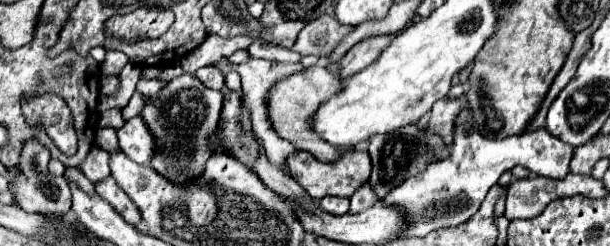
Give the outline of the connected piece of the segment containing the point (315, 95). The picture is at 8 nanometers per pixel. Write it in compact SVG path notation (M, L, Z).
M322 64L306 68L294 76L288 76L282 82L278 82L268 94L268 114L270 114L270 120L272 120L278 136L292 142L298 150L306 150L306 152L314 154L322 162L338 160L346 150L338 150L336 146L322 142L322 138L318 138L318 134L314 134L314 130L310 130L310 114L314 114L314 110L318 110L318 106L322 106L322 102L326 102L326 98L332 98L334 94L338 94L338 90L342 90L342 80L336 74L332 74L328 68L324 68Z

